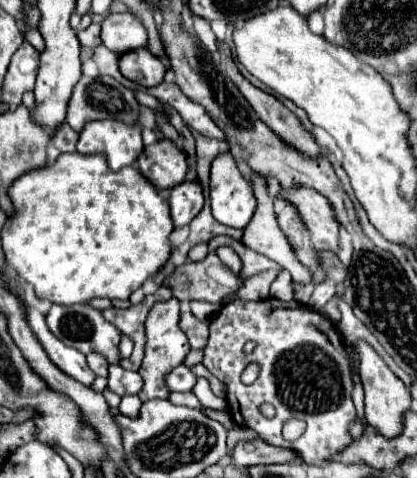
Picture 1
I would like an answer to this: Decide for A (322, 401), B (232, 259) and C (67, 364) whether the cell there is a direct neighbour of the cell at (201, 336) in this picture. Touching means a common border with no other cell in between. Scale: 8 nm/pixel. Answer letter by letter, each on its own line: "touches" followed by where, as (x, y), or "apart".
A: touches (208, 334)
B: apart
C: apart

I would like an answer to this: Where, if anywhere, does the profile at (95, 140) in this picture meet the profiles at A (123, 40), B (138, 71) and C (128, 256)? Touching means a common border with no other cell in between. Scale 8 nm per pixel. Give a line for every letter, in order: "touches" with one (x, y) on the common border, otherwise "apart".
A: apart
B: apart
C: touches (106, 160)

